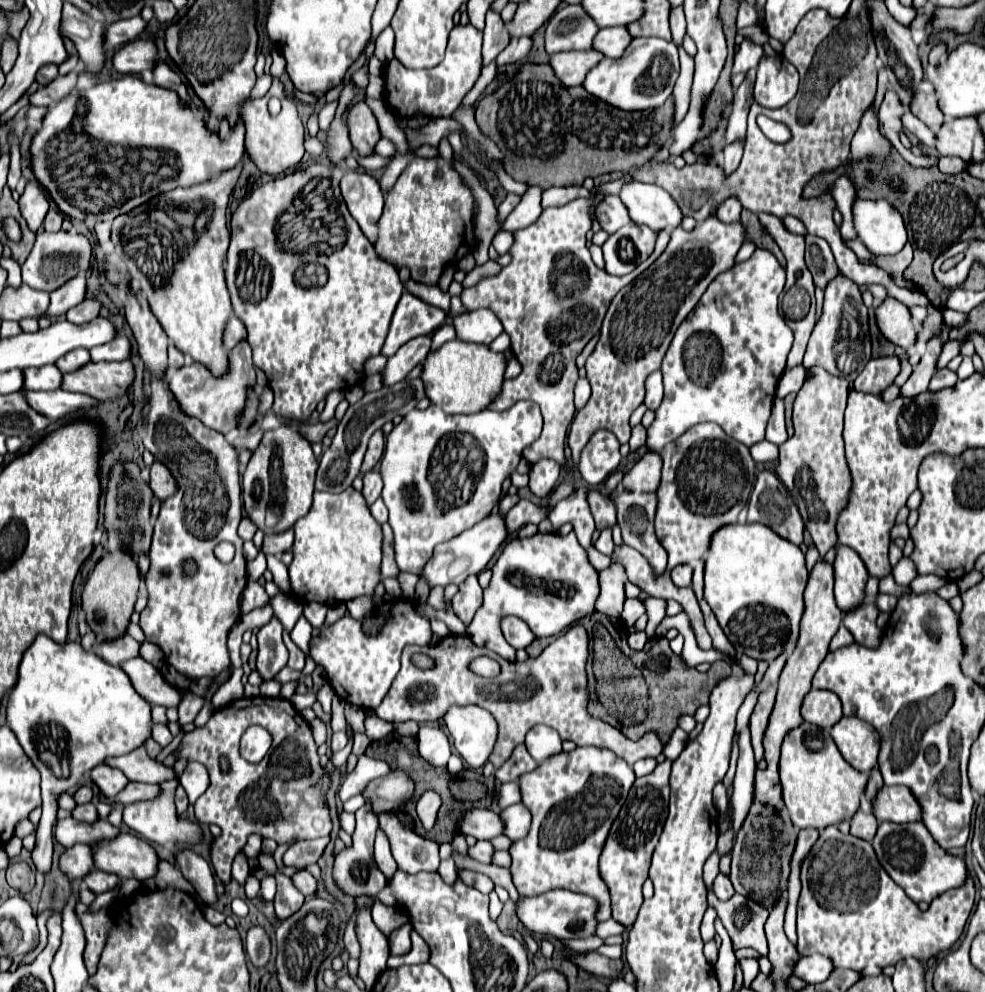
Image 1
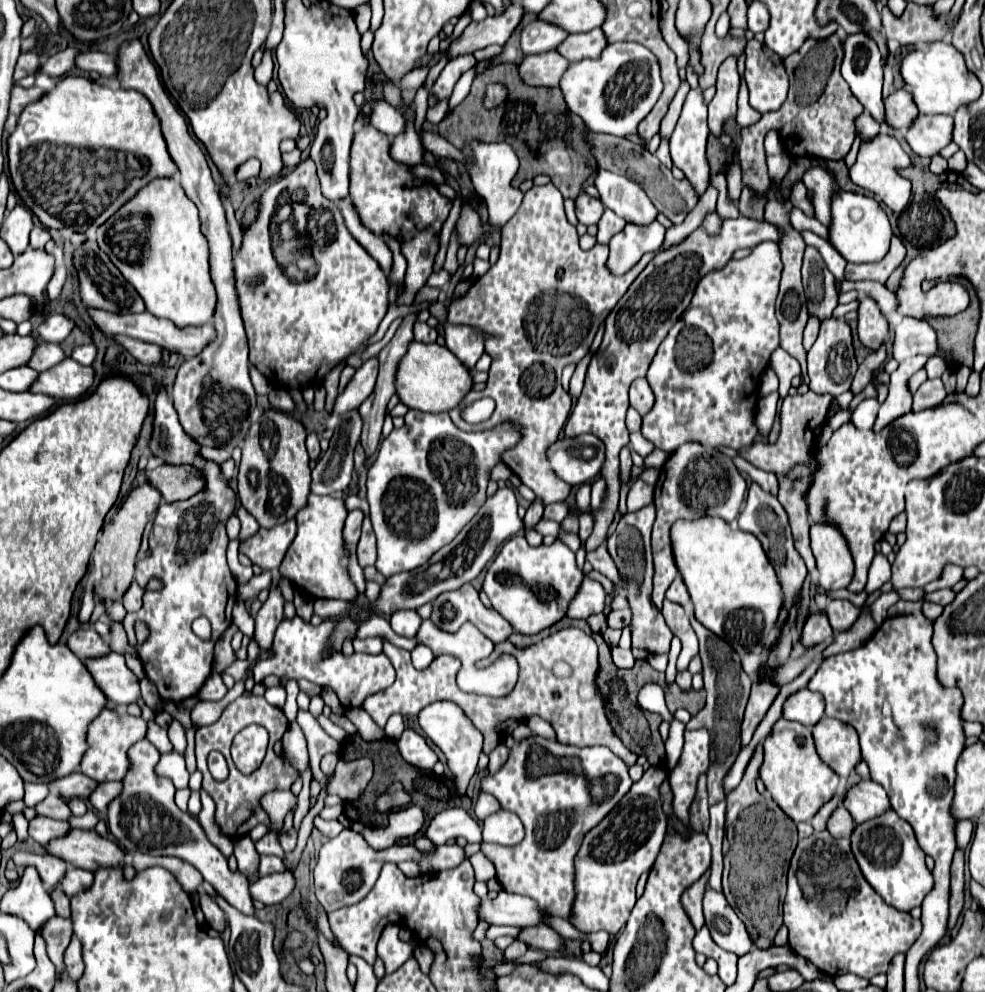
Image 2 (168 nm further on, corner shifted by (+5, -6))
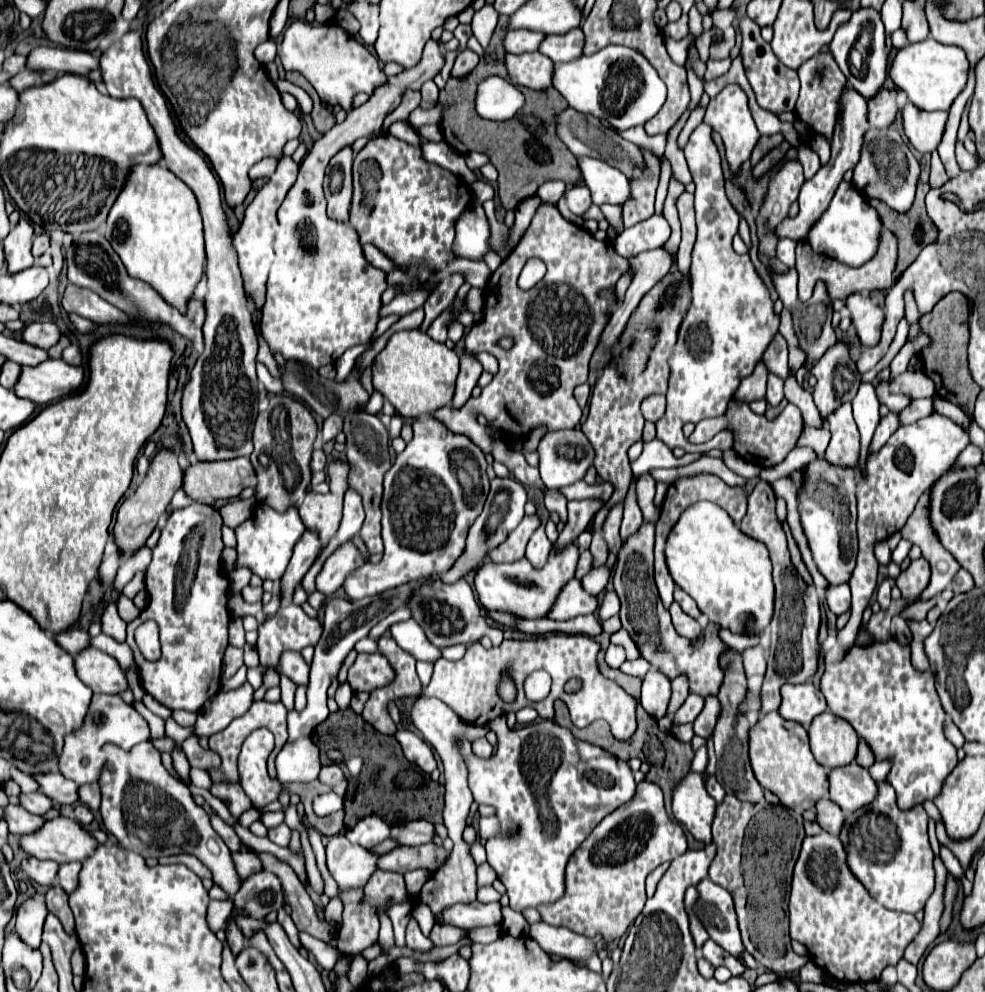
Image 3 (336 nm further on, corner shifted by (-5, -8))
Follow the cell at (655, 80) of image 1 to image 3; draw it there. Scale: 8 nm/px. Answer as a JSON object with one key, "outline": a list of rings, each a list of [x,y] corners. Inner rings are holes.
{"outline":[[[606,46],[592,56],[556,64],[552,86],[574,110],[604,118],[620,130],[646,124],[658,114],[666,100],[666,86],[658,78],[658,72],[650,66],[650,62],[646,62],[646,58],[642,58],[642,54],[626,46]]]}

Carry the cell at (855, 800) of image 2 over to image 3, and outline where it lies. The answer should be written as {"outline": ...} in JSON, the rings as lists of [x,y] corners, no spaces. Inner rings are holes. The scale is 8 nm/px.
{"outline":[[[856,762],[830,770],[828,786],[830,800],[836,802],[844,812],[866,806],[866,802],[872,802],[876,794],[876,782],[868,774],[868,770]]]}

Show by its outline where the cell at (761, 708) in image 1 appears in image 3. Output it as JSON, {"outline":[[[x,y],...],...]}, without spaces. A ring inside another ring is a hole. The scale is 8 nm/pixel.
{"outline":[[[728,794],[716,806],[712,822],[716,856],[710,864],[708,876],[714,884],[732,894],[746,952],[778,976],[798,972],[808,962],[808,956],[798,956],[790,946],[786,914],[792,868],[804,836],[802,816],[798,812],[786,806],[772,806],[766,800],[746,804]]]}

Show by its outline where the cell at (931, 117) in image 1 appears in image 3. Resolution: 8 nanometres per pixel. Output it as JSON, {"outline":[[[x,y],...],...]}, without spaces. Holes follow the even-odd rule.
{"outline":[[[878,90],[876,96],[868,98],[868,124],[872,128],[888,128],[900,110],[896,90]]]}

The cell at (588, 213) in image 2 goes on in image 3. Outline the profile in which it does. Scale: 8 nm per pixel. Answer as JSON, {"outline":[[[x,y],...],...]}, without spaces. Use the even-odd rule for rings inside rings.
{"outline":[[[582,184],[572,186],[570,190],[566,190],[564,200],[566,200],[568,210],[574,212],[576,216],[582,216],[582,214],[588,210],[588,206],[592,204],[592,202],[590,202],[590,192],[588,192],[586,186],[582,186]]]}

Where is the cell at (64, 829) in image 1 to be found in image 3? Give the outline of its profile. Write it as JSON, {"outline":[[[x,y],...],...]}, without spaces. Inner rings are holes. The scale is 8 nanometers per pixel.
{"outline":[[[8,804],[4,808],[4,820],[8,822],[8,830],[18,836],[30,834],[30,830],[38,830],[38,826],[42,826],[42,822],[44,822],[44,818],[34,816],[30,812],[22,810],[22,806],[12,806],[12,804]]]}

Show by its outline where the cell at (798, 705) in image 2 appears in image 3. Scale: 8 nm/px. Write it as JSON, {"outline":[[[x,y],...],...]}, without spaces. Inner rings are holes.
{"outline":[[[784,684],[780,688],[782,704],[778,708],[784,720],[810,726],[812,718],[826,710],[826,700],[814,684]]]}

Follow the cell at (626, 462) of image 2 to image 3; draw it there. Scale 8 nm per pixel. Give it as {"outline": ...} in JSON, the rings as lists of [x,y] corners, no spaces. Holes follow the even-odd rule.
{"outline":[[[632,482],[628,494],[626,494],[626,500],[624,500],[624,520],[622,520],[622,528],[620,528],[620,536],[622,540],[626,542],[632,534],[638,532],[638,528],[642,526],[642,512],[636,504],[636,498],[634,498],[634,490],[636,490],[636,482]]]}

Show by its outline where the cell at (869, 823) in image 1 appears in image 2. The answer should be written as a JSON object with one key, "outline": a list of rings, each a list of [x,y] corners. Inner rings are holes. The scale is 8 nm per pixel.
{"outline":[[[838,806],[836,812],[828,820],[828,832],[836,838],[850,838],[854,826],[856,826],[854,818],[844,806]]]}

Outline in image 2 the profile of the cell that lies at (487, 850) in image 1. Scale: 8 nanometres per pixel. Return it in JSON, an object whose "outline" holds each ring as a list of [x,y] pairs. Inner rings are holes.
{"outline":[[[444,844],[438,846],[434,854],[426,854],[424,860],[420,860],[420,868],[422,872],[440,872],[440,870],[448,870],[448,868],[456,868],[460,866],[464,860],[468,860],[464,848],[460,848],[458,844]]]}

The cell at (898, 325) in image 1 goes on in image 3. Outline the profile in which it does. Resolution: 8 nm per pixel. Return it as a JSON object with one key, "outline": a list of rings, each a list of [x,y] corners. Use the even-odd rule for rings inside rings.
{"outline":[[[858,292],[850,294],[844,300],[844,304],[850,310],[852,326],[856,328],[862,346],[874,346],[874,342],[878,342],[882,332],[884,310],[878,304],[874,304],[868,296],[862,296]]]}

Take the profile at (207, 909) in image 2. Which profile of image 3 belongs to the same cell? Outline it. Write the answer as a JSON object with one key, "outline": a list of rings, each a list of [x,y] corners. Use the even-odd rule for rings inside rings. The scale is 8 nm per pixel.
{"outline":[[[230,926],[230,934],[226,934],[226,942],[230,944],[234,956],[238,956],[242,952],[242,948],[244,948],[244,936],[238,930],[238,926]]]}

